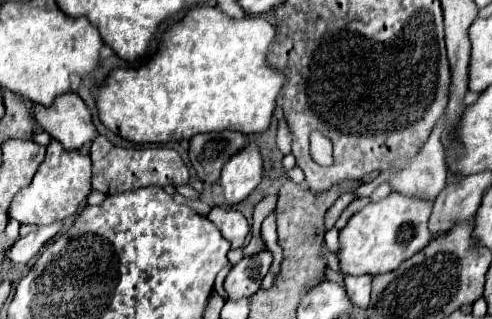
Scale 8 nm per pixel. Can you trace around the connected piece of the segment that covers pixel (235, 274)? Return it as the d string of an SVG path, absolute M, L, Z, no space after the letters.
M262 250L258 254L242 258L236 266L232 266L224 282L228 300L234 302L252 296L260 288L264 276L268 274L270 264L272 264L272 254L268 250Z

